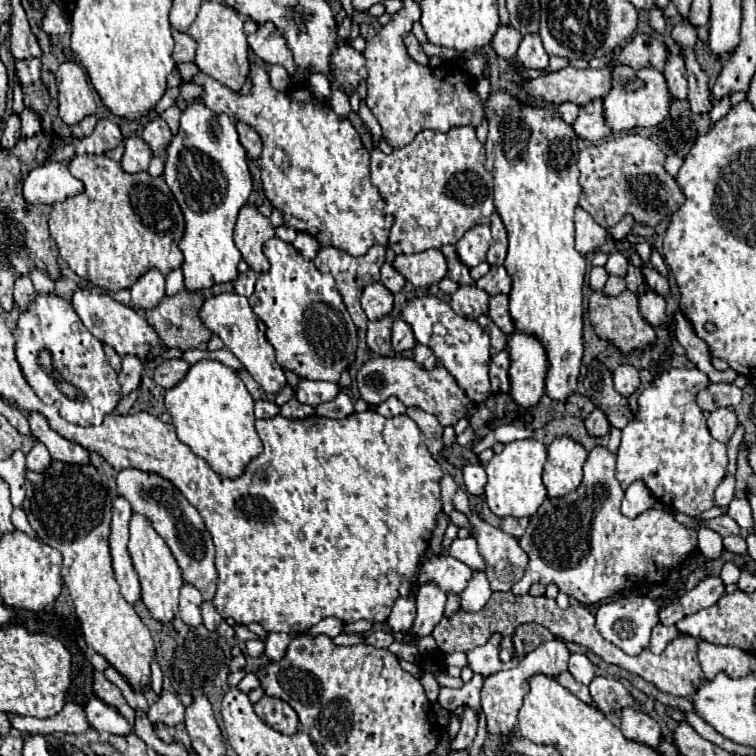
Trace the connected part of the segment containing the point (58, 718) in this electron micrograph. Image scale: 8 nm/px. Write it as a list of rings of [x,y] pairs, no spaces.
[[[66,704],[60,714],[46,720],[26,718],[18,714],[8,714],[8,720],[10,726],[22,734],[56,734],[56,732],[84,734],[90,728],[86,712],[80,704]]]

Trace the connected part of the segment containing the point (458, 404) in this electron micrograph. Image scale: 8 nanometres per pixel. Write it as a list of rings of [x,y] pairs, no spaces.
[[[382,356],[370,358],[358,370],[356,382],[358,382],[362,400],[368,402],[370,406],[378,406],[386,398],[396,396],[404,406],[416,406],[416,408],[422,408],[424,412],[434,414],[442,426],[456,424],[456,420],[460,420],[466,412],[474,414],[474,408],[476,408],[444,366],[436,366],[434,370],[428,372],[428,370],[422,370],[410,358],[382,358]]]

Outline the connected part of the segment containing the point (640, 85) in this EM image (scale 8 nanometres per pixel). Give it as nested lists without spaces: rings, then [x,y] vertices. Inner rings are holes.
[[[616,64],[612,90],[604,98],[604,118],[614,134],[622,130],[632,130],[638,126],[648,128],[664,122],[664,118],[670,114],[670,102],[672,102],[672,96],[668,92],[666,78],[660,70],[656,68],[632,70],[630,66]]]

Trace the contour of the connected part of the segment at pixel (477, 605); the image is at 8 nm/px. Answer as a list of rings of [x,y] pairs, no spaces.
[[[474,570],[472,572],[472,578],[470,578],[468,586],[466,586],[466,590],[460,594],[462,608],[464,610],[470,610],[470,612],[480,610],[488,602],[490,594],[492,594],[492,590],[490,590],[490,584],[486,580],[486,574]]]

